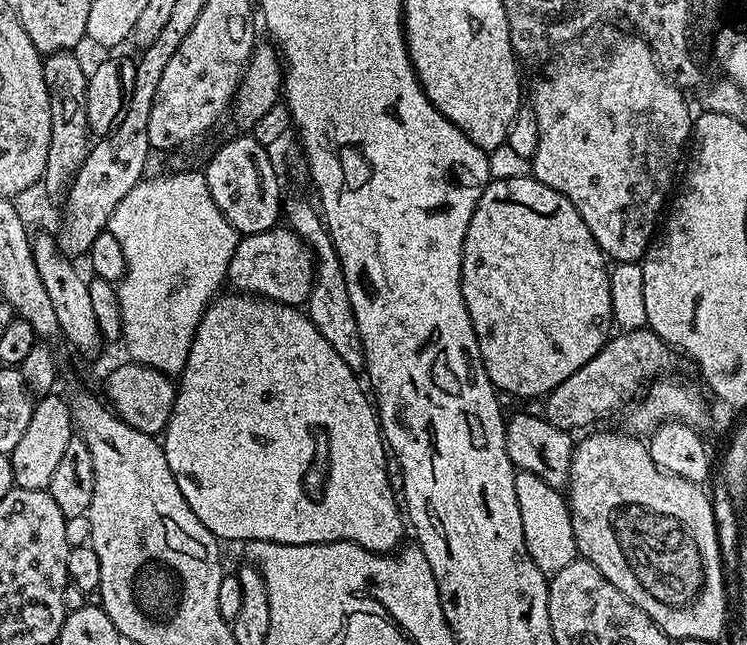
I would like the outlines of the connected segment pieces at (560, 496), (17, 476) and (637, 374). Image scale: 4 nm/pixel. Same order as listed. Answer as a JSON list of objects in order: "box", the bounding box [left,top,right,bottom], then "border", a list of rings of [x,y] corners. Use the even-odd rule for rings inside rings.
[{"box":[514,471,578,574],"border":[[[517,471],[514,494],[518,497],[518,514],[522,514],[522,534],[526,538],[526,550],[530,550],[530,558],[534,558],[534,562],[546,574],[562,570],[562,566],[570,566],[578,553],[574,542],[572,511],[568,509],[565,493],[542,482],[538,474]]]},{"box":[10,394,74,491],"border":[[[44,394],[33,403],[30,422],[26,430],[10,453],[12,462],[12,483],[17,488],[42,491],[50,486],[50,478],[54,478],[54,469],[62,462],[62,454],[66,454],[66,446],[74,438],[72,409],[69,401],[57,394]]]},{"box":[542,328,673,433],"border":[[[632,328],[616,335],[602,346],[598,354],[594,354],[594,358],[590,358],[590,362],[586,362],[586,366],[582,366],[582,370],[574,370],[566,382],[548,393],[542,412],[554,426],[567,433],[571,433],[572,428],[587,429],[592,426],[587,424],[618,411],[627,400],[635,401],[647,385],[667,373],[664,371],[672,364],[673,349],[651,328]]]}]

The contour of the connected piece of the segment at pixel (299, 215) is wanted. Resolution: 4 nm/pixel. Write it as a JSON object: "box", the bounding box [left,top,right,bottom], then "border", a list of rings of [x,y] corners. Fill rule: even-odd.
{"box":[282,196,364,369],"border":[[[292,196],[283,201],[282,220],[294,234],[298,234],[308,243],[314,257],[316,279],[308,295],[307,319],[312,321],[312,326],[318,330],[318,334],[326,338],[330,346],[334,346],[334,354],[342,358],[345,368],[363,369],[364,347],[358,334],[358,318],[354,318],[354,310],[350,306],[350,290],[346,290],[346,278],[342,274],[340,259],[332,245],[328,227],[324,225],[323,216],[313,201],[311,204],[304,196]]]}

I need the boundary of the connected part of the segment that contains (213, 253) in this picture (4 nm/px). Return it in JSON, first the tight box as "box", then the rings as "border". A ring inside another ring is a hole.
{"box":[107,170,242,377],"border":[[[200,170],[172,172],[169,176],[141,180],[126,198],[122,198],[122,202],[118,202],[118,206],[114,206],[107,231],[118,238],[118,246],[122,246],[122,254],[126,254],[126,274],[120,279],[116,293],[122,306],[122,345],[128,351],[127,359],[170,377],[179,377],[186,366],[198,322],[221,291],[220,283],[225,283],[228,263],[242,237],[230,222],[226,222],[214,198],[210,198],[210,190]]]}

